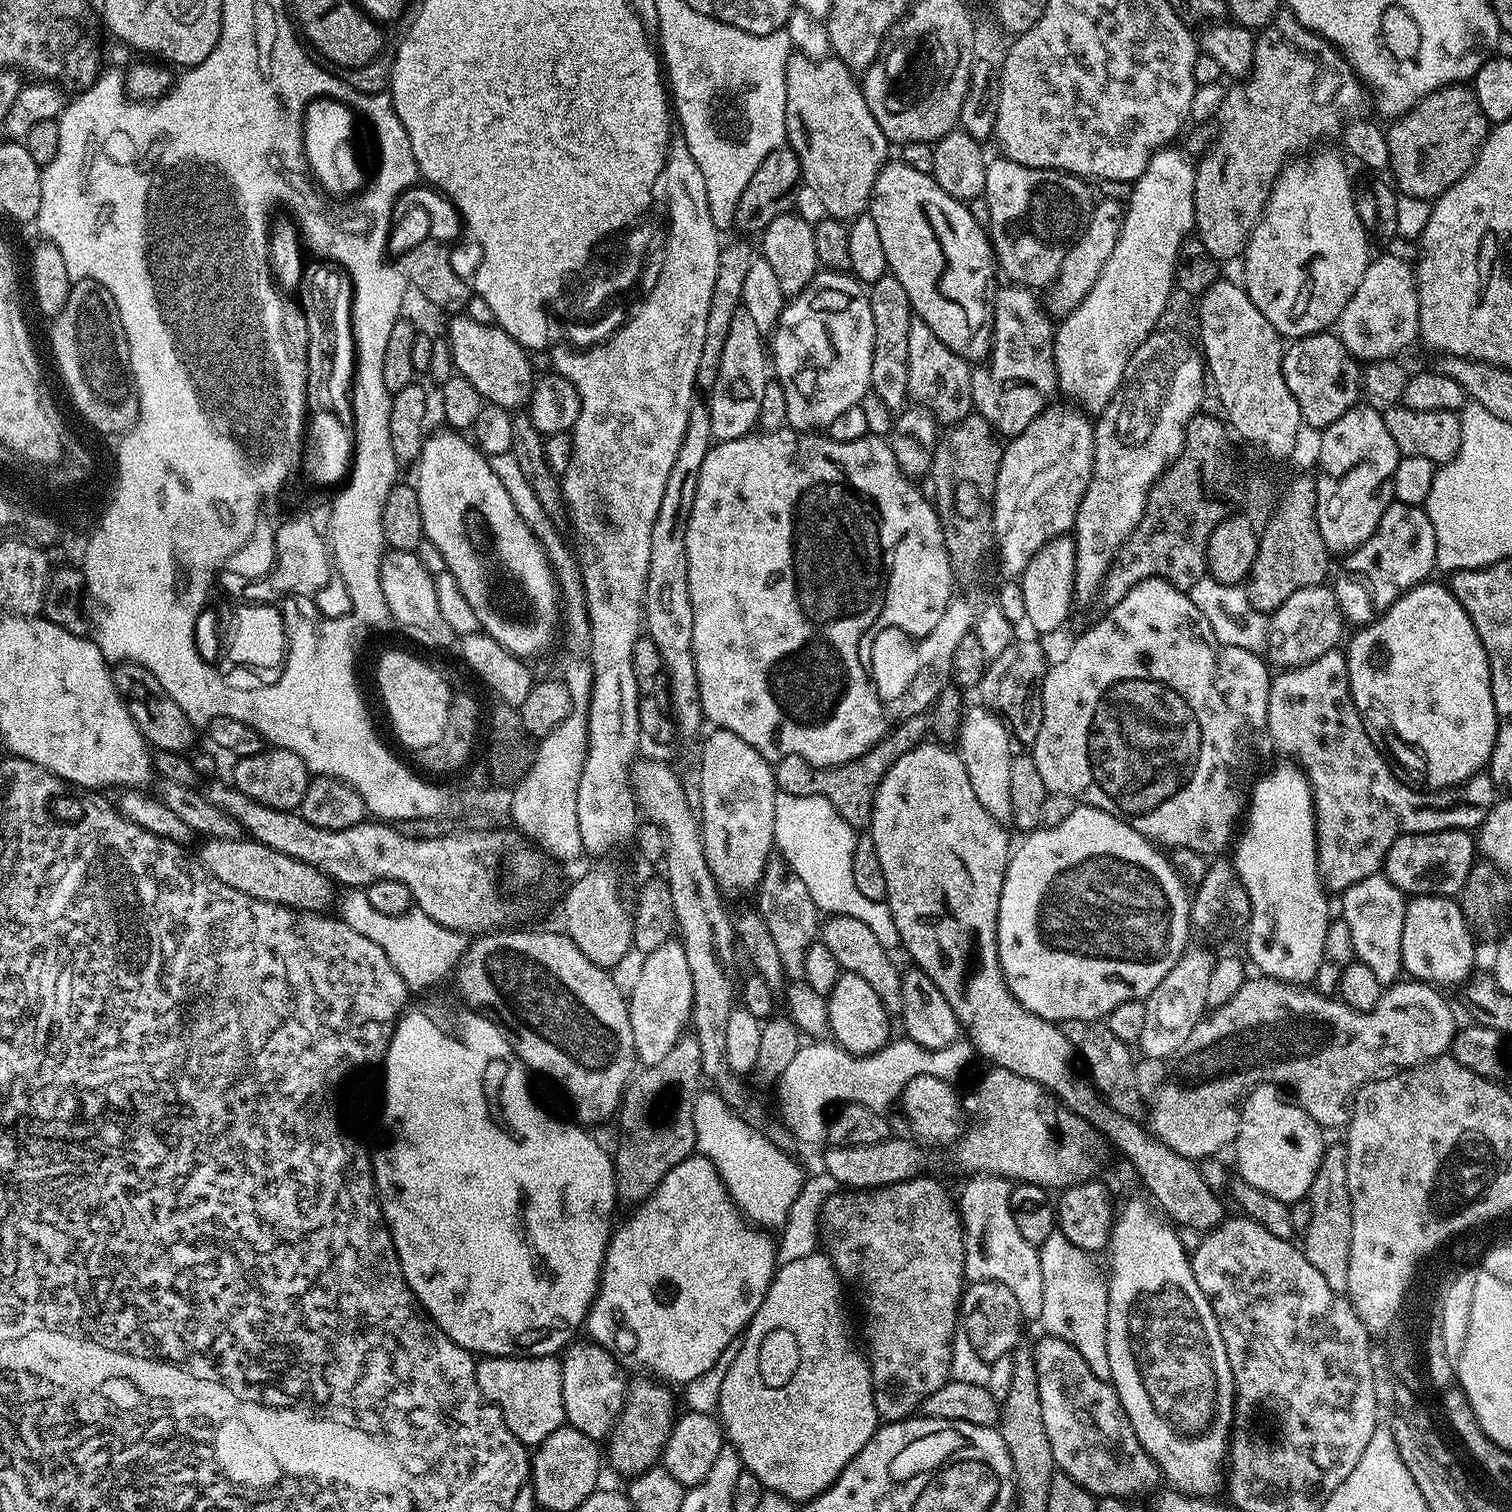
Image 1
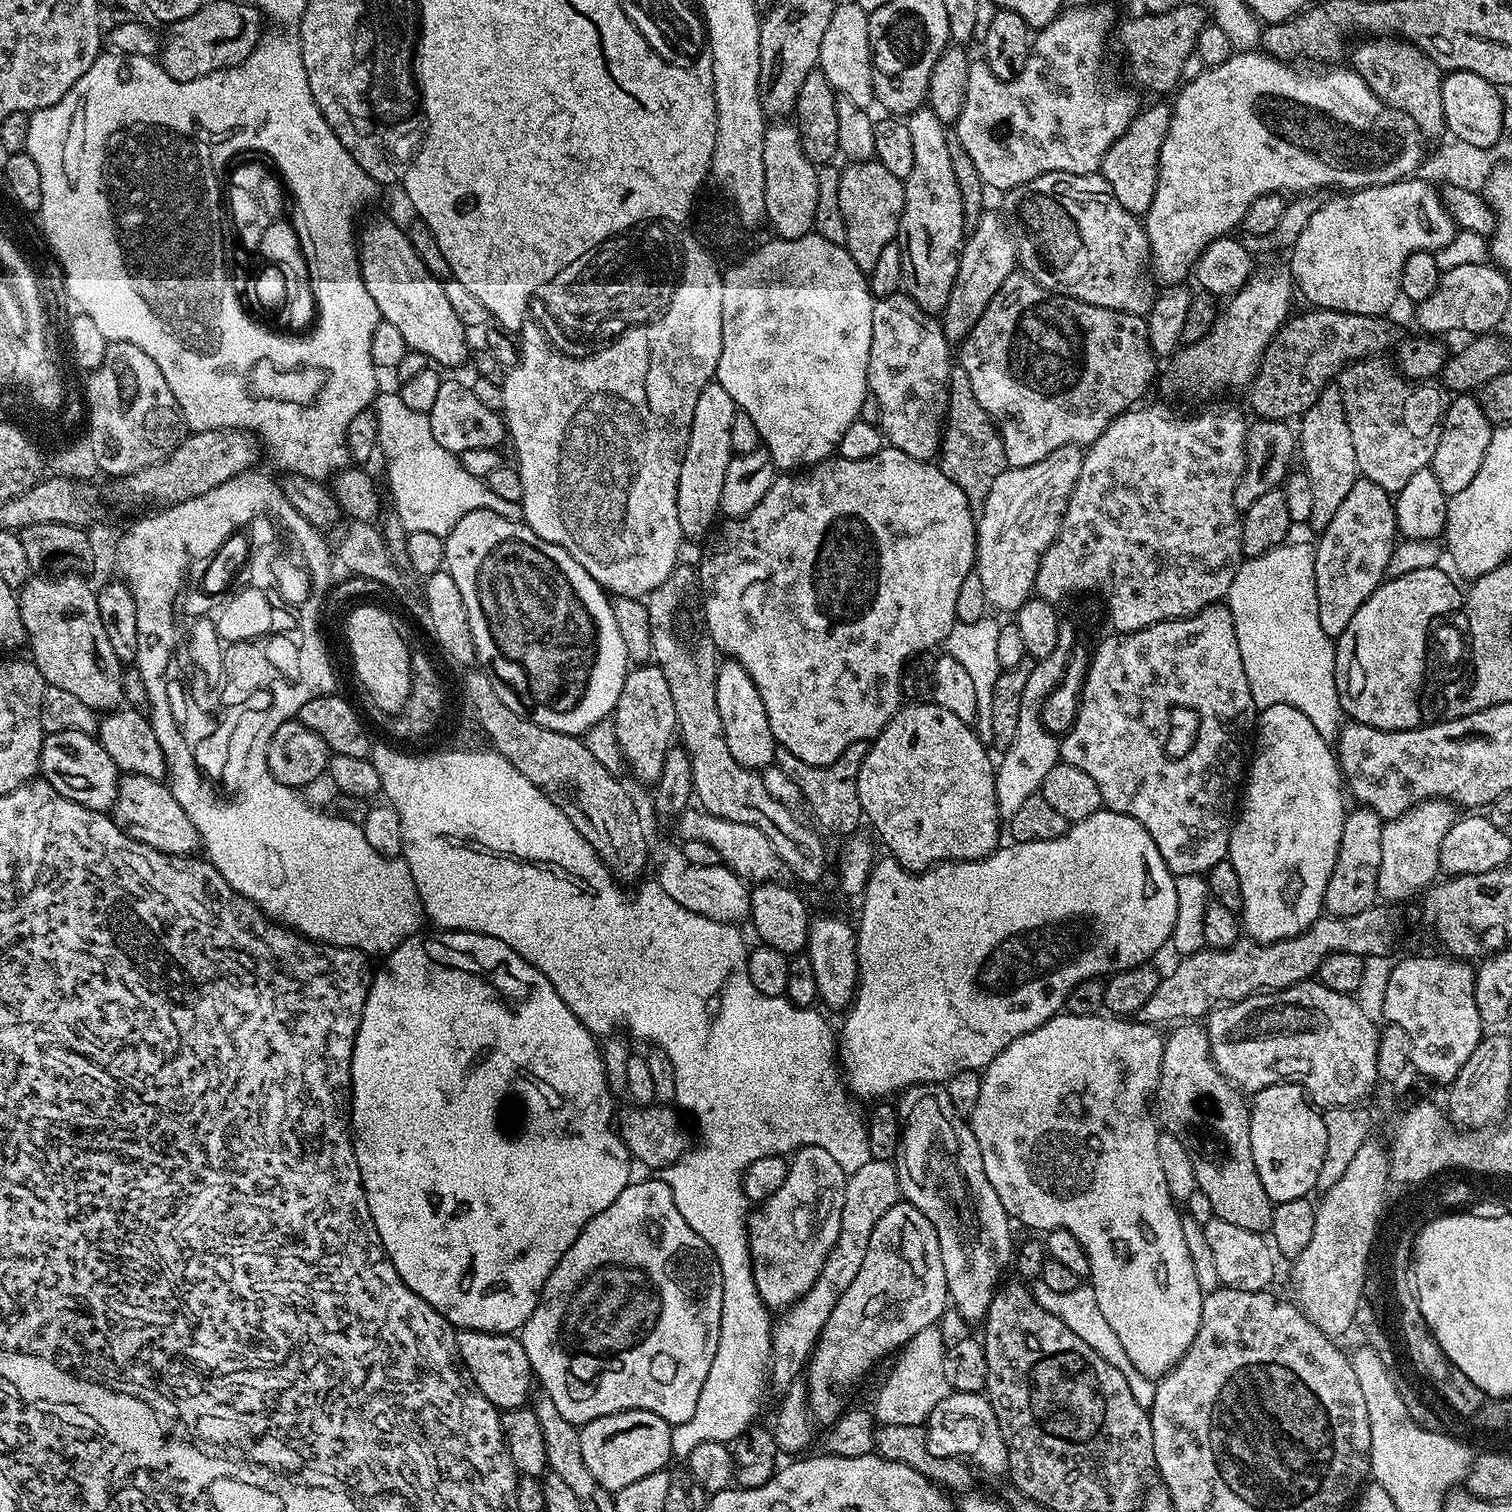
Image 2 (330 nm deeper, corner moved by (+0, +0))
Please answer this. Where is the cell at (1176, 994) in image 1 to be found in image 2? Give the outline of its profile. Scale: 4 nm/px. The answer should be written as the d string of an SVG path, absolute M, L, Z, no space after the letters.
M1061 1014L1054 1016L1042 1026L1038 1026L1038 1030L1030 1030L1030 1034L1022 1034L1022 1038L1010 1042L1010 1046L1006 1046L1006 1050L1002 1050L1002 1054L998 1054L998 1058L991 1060L988 1067L983 1069L981 1076L984 1077L980 1080L980 1089L976 1092L976 1105L972 1108L972 1116L970 1115L974 1138L978 1138L978 1150L982 1150L982 1166L986 1166L986 1178L990 1178L990 1186L994 1186L994 1194L998 1194L998 1202L1002 1202L1002 1206L1008 1211L1009 1217L1016 1219L1017 1216L1026 1227L1037 1228L1040 1231L1037 1233L1047 1234L1056 1228L1061 1228L1062 1230L1070 1230L1070 1234L1074 1234L1074 1238L1078 1238L1078 1242L1082 1242L1082 1250L1086 1250L1086 1258L1090 1262L1090 1287L1094 1290L1094 1298L1098 1298L1098 1307L1102 1309L1102 1315L1106 1317L1106 1322L1110 1322L1114 1334L1118 1334L1118 1338L1126 1350L1126 1355L1130 1357L1130 1362L1134 1362L1134 1370L1153 1378L1165 1376L1184 1357L1186 1350L1190 1350L1190 1342L1194 1342L1194 1334L1198 1334L1198 1326L1202 1318L1202 1302L1205 1298L1205 1293L1201 1292L1198 1286L1198 1278L1194 1278L1194 1262L1190 1262L1190 1250L1186 1250L1186 1238L1182 1238L1181 1209L1176 1209L1179 1208L1177 1201L1173 1200L1166 1190L1166 1177L1162 1174L1162 1166L1158 1162L1158 1138L1161 1129L1158 1127L1158 1120L1154 1115L1150 1097L1155 1093L1162 1070L1162 1054L1164 1053L1166 1036L1163 1031L1160 1033L1160 1030L1155 1024L1143 1024L1135 1018L1121 1018L1111 1014L1097 1014L1094 1016Z

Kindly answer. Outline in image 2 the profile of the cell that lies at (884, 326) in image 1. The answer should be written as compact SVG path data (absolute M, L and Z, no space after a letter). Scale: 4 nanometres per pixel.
M903 291L877 299L872 305L872 337L868 359L868 391L878 398L880 423L884 439L891 447L910 454L910 458L937 459L944 422L948 414L948 379L954 367L954 352L950 347L944 325L931 312L924 312Z

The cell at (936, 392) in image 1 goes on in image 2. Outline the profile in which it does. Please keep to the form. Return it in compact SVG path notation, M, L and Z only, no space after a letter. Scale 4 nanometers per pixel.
M927 106L907 117L907 126L913 142L914 164L904 182L904 209L900 215L900 225L896 231L895 243L900 246L902 258L903 291L924 312L943 313L946 302L950 302L950 290L954 290L954 278L958 274L960 250L964 247L966 229L964 211L962 210L962 194L958 194L958 182L954 179L954 169L950 163L950 150L946 146L946 134L949 129Z

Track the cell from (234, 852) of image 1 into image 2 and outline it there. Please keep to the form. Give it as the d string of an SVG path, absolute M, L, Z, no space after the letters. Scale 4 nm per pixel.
M124 774L120 777L118 794L110 809L112 820L130 838L171 856L191 856L201 851L200 835L190 822L186 810L178 806L167 783L146 778L142 774Z

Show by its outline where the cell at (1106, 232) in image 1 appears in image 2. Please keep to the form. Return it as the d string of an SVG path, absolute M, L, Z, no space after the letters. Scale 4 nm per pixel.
M1167 103L1152 104L1149 108L1148 105L1141 107L1134 122L1126 126L1122 138L1118 138L1118 142L1114 142L1110 150L1106 150L1106 158L1102 158L1099 175L1103 176L1110 186L1114 198L1118 198L1118 202L1122 202L1122 206L1138 218L1143 217L1144 213L1150 210L1150 202L1154 202L1160 151L1171 117L1172 110Z

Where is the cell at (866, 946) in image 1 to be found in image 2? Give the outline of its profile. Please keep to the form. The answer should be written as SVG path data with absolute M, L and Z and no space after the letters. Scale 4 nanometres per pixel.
M915 1084L913 1088L906 1088L899 1093L898 1099L895 1101L894 1107L897 1114L900 1115L900 1150L898 1159L895 1161L896 1172L900 1175L900 1194L907 1203L912 1204L918 1210L922 1210L922 1214L926 1214L926 1218L930 1218L930 1222L934 1226L934 1230L938 1234L938 1246L942 1246L942 1266L946 1270L946 1286L948 1287L948 1298L951 1307L959 1313L961 1318L969 1322L983 1321L988 1307L992 1301L992 1295L996 1293L998 1285L1001 1283L1000 1275L1004 1272L1004 1267L1011 1265L1014 1260L1014 1240L1012 1244L1012 1228L1008 1211L1002 1206L1002 1202L998 1202L998 1194L994 1194L994 1186L990 1186L990 1178L986 1178L986 1166L982 1166L982 1150L978 1150L978 1138L974 1138L974 1130L971 1123L967 1119L964 1120L956 1113L956 1104L952 1101L952 1096L947 1092L944 1084Z

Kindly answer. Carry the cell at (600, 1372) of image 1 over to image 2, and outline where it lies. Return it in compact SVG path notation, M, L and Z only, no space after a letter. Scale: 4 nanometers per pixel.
M622 1410L579 1425L586 1470L590 1470L590 1474L602 1482L604 1489L613 1494L622 1490L622 1486L646 1478L646 1474L663 1472L669 1467L668 1460L673 1459L670 1446L672 1429L673 1425L650 1410Z

